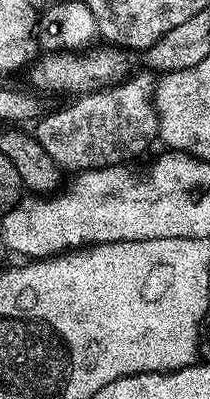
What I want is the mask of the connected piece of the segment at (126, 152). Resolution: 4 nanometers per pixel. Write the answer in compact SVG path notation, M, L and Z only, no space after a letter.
M144 68L141 74L133 78L117 81L115 84L106 86L102 90L96 90L92 94L79 95L69 106L61 110L45 113L35 123L34 133L38 144L46 148L46 153L61 171L83 172L85 170L97 170L107 166L123 166L137 161L139 154L144 154L152 146L152 141L157 141L160 132L160 115L156 110L156 87L157 79L152 79L153 71Z

